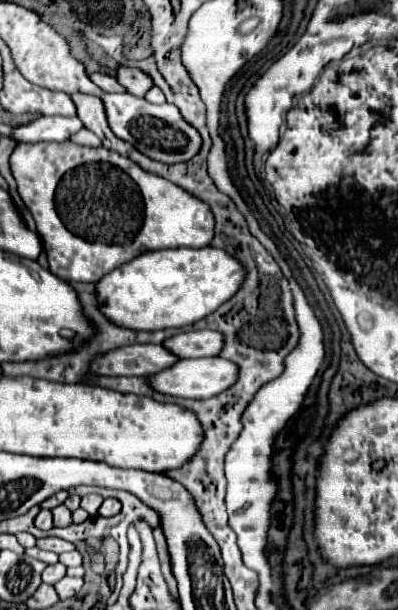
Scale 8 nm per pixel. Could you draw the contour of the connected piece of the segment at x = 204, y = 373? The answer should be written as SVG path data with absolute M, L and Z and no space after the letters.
M204 357L204 359L180 359L176 365L160 371L160 375L150 375L148 379L154 391L174 397L184 397L184 399L208 399L232 387L238 381L238 375L240 369L236 363L224 357Z

